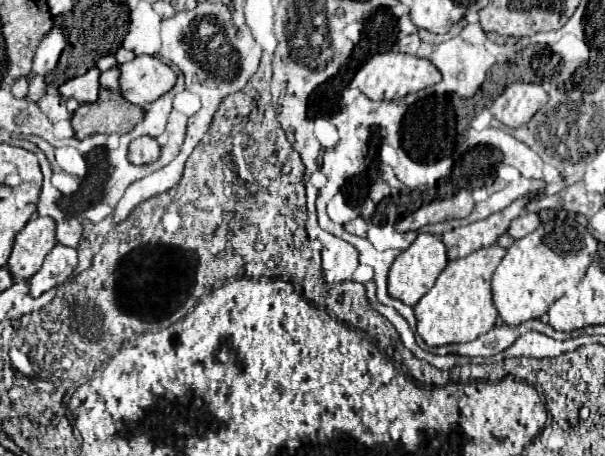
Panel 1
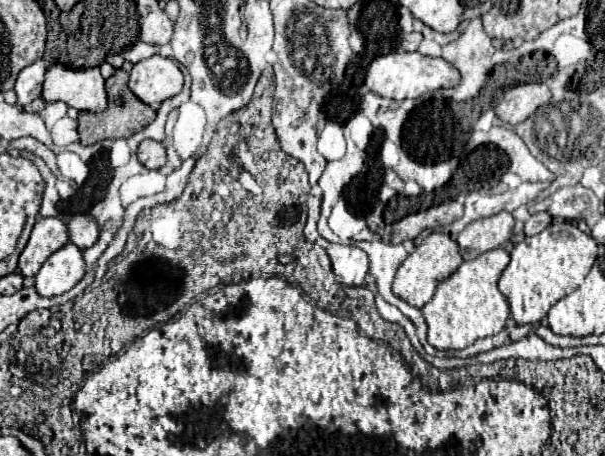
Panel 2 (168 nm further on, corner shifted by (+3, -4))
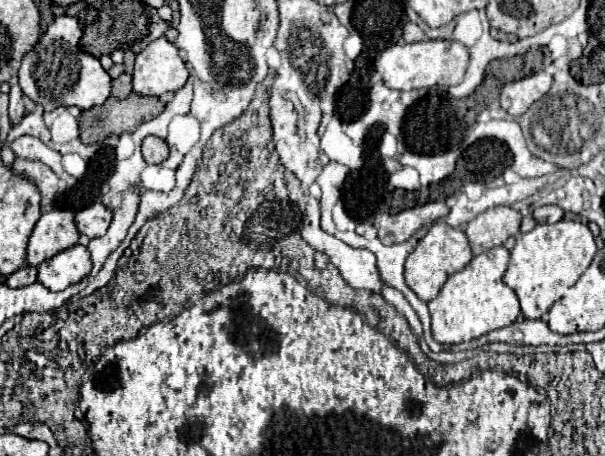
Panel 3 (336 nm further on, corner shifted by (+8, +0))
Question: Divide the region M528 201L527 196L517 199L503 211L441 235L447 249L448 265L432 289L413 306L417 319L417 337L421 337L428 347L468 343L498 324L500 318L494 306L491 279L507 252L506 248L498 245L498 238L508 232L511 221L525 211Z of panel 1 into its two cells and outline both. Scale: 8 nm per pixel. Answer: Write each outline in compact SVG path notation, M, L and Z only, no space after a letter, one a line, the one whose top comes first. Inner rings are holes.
M527 196L517 199L503 211L497 211L486 219L474 221L466 227L448 230L441 235L449 260L467 257L478 249L497 244L498 238L508 232L511 221L525 211L528 201L529 197Z
M497 243L478 249L467 257L449 260L432 289L413 306L417 319L417 337L433 348L468 343L493 329L500 318L494 306L491 279L506 252L507 249Z

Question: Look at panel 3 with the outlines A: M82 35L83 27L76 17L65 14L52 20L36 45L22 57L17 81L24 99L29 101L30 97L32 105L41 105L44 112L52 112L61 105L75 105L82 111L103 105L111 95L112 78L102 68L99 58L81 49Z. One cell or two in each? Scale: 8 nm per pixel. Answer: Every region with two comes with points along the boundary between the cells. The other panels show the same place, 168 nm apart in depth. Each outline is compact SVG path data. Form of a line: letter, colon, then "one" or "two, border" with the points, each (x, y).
A: one

